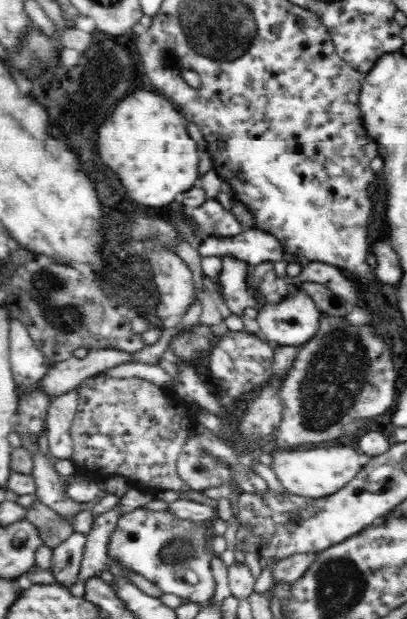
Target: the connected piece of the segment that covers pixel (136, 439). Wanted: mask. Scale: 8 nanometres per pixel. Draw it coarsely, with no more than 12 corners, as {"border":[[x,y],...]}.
{"border":[[88,377],[77,467],[188,491],[190,416],[144,378]]}

